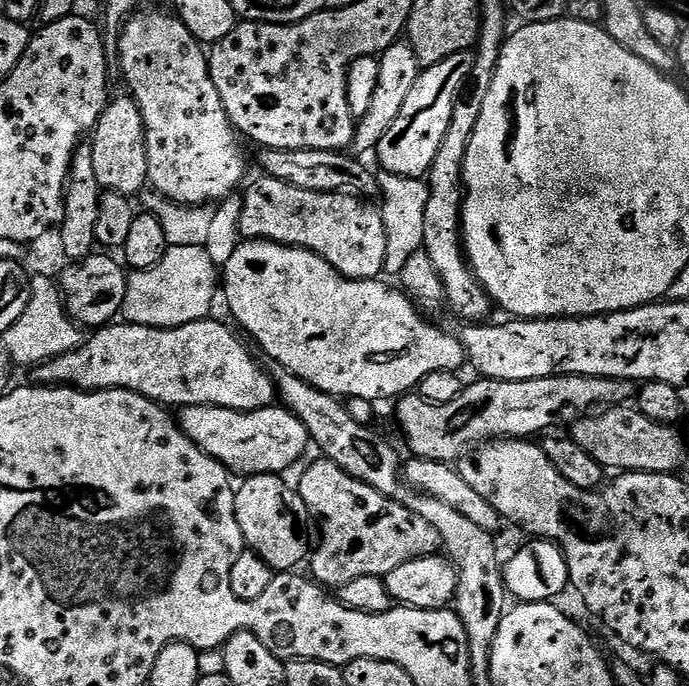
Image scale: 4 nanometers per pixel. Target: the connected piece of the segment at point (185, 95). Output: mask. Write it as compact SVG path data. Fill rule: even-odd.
M145 6L125 20L119 33L120 68L124 71L125 82L128 83L127 91L138 102L142 110L142 122L146 126L148 184L161 197L176 204L212 204L233 195L245 183L248 160L244 157L243 146L240 145L241 137L230 122L222 106L222 98L218 98L218 90L210 78L205 45L196 40L194 34L190 34L179 16L168 12Z

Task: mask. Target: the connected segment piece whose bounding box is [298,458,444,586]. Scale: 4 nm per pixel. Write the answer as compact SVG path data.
M319 458L300 476L298 491L308 508L309 517L320 527L320 545L315 545L310 556L311 579L325 586L339 586L354 578L390 574L406 562L437 555L444 543L422 518L397 500L383 496L378 490L366 486L358 478L346 474L332 460Z

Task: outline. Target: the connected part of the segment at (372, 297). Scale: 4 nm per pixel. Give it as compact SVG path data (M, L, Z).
M244 240L238 244L230 260L222 267L222 296L228 299L228 308L232 311L233 318L260 343L260 348L269 356L269 361L281 364L287 372L292 372L298 378L302 378L310 386L337 398L347 398L348 400L366 398L373 402L388 399L391 401L393 398L411 393L420 385L422 378L426 378L426 374L438 370L459 373L460 367L465 367L466 357L464 348L453 333L451 336L450 333L435 328L430 321L423 320L419 310L416 309L419 307L399 287L396 287L397 289L391 288L390 285L383 284L382 281L383 279L380 278L351 280L338 270L334 270L334 266L330 266L323 258L315 256L313 252L307 252L304 248L292 248L289 244L275 244L269 240Z

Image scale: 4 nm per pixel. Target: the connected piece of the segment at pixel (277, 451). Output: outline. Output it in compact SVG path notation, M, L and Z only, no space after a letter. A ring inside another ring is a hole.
M199 404L198 406L190 406L189 408L181 407L179 412L178 423L183 432L207 456L214 458L219 464L224 465L229 473L235 474L237 477L240 475L240 478L261 476L267 472L273 474L287 473L287 468L294 467L307 454L308 448L310 449L306 426L302 426L302 422L298 422L296 415L283 406L269 406L267 408L259 408L253 412L239 412L238 410L230 410L229 408Z

